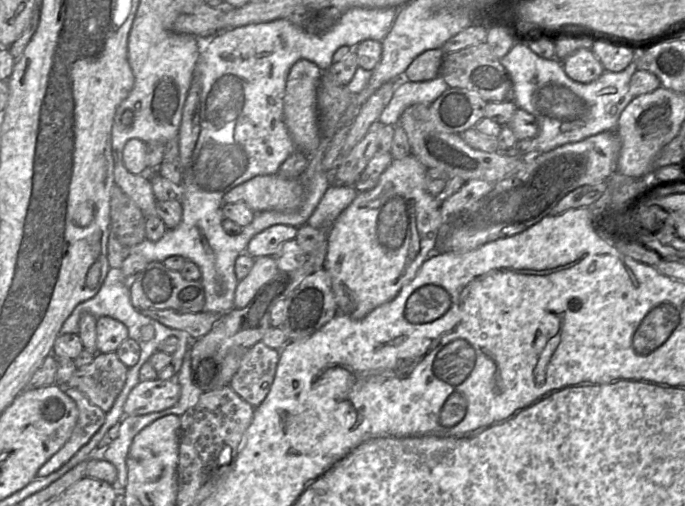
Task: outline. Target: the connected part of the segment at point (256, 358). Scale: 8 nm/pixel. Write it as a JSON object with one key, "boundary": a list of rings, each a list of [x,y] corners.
{"boundary":[[[262,341],[255,343],[243,355],[240,366],[228,386],[256,408],[271,388],[279,356],[279,350],[268,347]]]}

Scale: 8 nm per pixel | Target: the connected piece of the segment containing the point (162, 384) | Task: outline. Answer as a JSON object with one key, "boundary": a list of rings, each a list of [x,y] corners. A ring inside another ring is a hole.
{"boundary":[[[177,373],[170,379],[139,382],[129,392],[123,405],[124,416],[143,415],[172,407],[180,397]]]}

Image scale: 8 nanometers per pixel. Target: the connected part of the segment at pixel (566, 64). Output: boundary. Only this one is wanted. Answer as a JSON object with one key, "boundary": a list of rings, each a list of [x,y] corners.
{"boundary":[[[578,49],[561,62],[568,77],[580,83],[590,83],[605,71],[604,66],[591,49]]]}

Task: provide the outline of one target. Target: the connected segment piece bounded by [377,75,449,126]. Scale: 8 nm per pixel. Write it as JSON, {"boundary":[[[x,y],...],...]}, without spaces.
{"boundary":[[[440,75],[432,80],[422,82],[411,82],[403,77],[396,80],[399,80],[399,84],[377,120],[387,126],[398,125],[402,113],[409,106],[414,104],[430,106],[449,88]]]}

